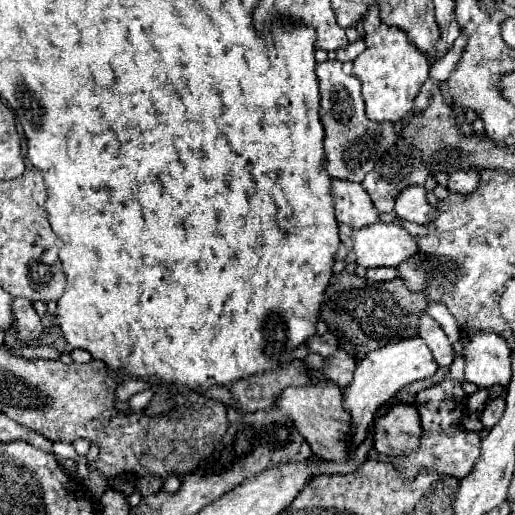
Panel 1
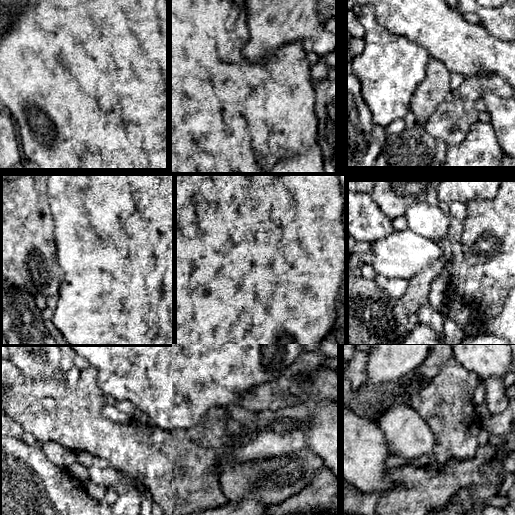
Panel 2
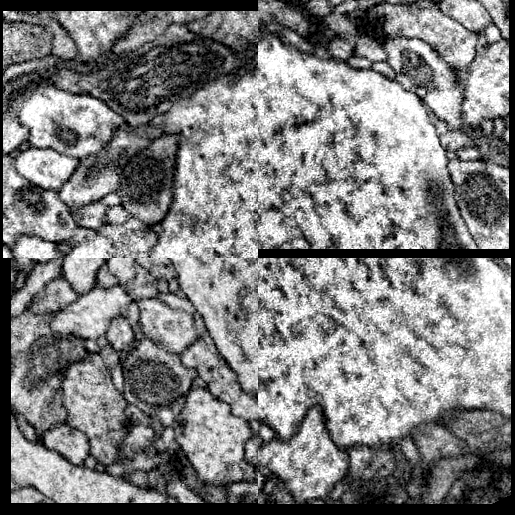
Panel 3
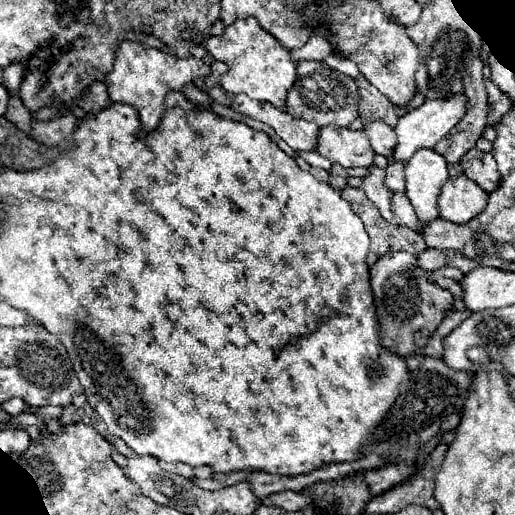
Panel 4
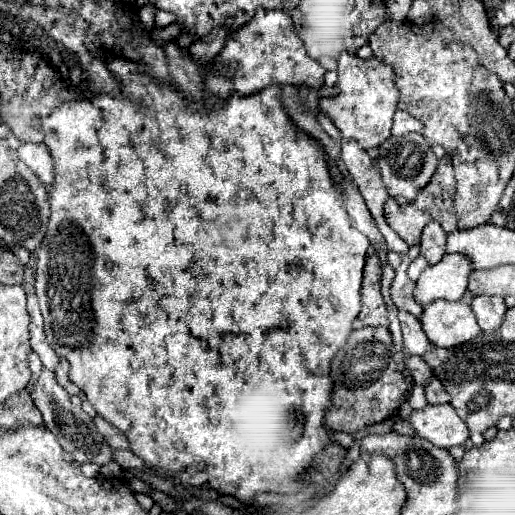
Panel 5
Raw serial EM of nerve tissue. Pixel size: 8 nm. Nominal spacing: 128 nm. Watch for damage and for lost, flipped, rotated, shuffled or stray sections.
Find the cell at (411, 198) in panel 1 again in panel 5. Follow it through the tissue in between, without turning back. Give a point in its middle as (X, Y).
(433, 241)

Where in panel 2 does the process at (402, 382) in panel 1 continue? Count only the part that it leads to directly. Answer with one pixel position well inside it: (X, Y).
(393, 358)

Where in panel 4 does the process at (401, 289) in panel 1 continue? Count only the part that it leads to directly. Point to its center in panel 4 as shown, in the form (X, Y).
(385, 237)

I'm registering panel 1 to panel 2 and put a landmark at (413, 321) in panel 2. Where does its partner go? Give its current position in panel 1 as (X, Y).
(408, 311)

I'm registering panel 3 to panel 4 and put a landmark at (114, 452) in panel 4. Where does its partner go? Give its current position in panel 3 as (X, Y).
(445, 103)

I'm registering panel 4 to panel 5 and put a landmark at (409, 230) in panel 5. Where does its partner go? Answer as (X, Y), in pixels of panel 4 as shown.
(364, 147)

